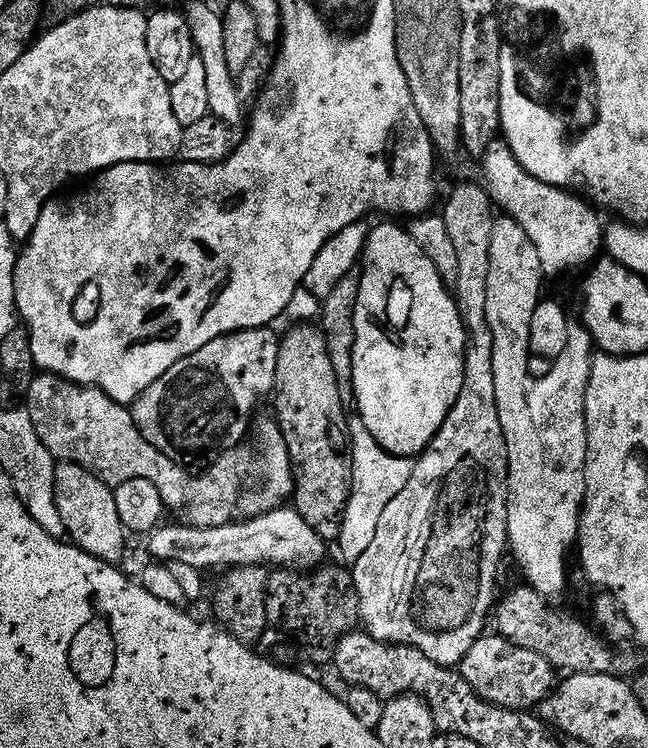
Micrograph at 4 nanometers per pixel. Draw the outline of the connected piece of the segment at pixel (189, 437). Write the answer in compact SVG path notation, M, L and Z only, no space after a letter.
M271 327L246 328L242 332L227 332L224 336L206 342L202 350L182 358L158 382L154 382L131 405L132 417L138 430L162 454L185 466L207 466L226 450L245 443L244 435L252 424L252 415L263 396L271 397L276 386L278 354L281 337L272 333Z

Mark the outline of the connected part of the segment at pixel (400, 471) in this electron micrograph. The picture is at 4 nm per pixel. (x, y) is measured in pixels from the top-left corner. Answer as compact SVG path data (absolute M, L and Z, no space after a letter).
M359 414L350 420L350 451L352 453L352 497L348 508L344 511L344 522L340 525L338 547L344 551L348 562L355 562L359 556L370 550L370 542L374 542L374 534L378 530L378 522L382 522L382 514L394 498L410 482L413 461L406 456L396 456L387 452L374 439Z

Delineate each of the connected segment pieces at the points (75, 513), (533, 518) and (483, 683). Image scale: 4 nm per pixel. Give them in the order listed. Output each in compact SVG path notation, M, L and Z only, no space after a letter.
M60 462L56 466L56 502L60 511L60 518L64 524L64 532L69 536L71 543L81 547L84 551L99 560L107 560L109 564L119 565L124 551L128 548L129 537L126 535L124 522L118 512L118 502L113 485L103 476L97 476L83 464L73 462Z
M574 326L570 342L557 360L552 361L550 374L544 384L528 388L524 404L516 396L516 412L504 408L504 441L508 447L508 542L524 571L527 587L545 598L560 596L568 584L568 555L573 555L580 539L580 515L584 513L584 492L588 473L588 419L585 408L588 383L592 377L594 341L587 328Z
M499 634L481 636L470 654L466 654L466 658L458 665L460 675L464 676L472 689L484 699L491 700L500 708L517 710L535 709L535 704L543 705L549 699L554 688L552 668L554 669L554 664L549 657L534 650L520 648Z

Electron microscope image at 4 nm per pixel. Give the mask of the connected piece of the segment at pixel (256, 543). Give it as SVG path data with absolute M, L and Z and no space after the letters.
M276 506L271 510L273 512L266 512L254 520L241 519L217 528L196 528L187 522L165 523L147 533L148 552L153 561L182 563L196 567L203 574L208 572L207 568L227 570L245 566L279 566L284 570L315 570L321 567L329 545L314 526L295 506Z

